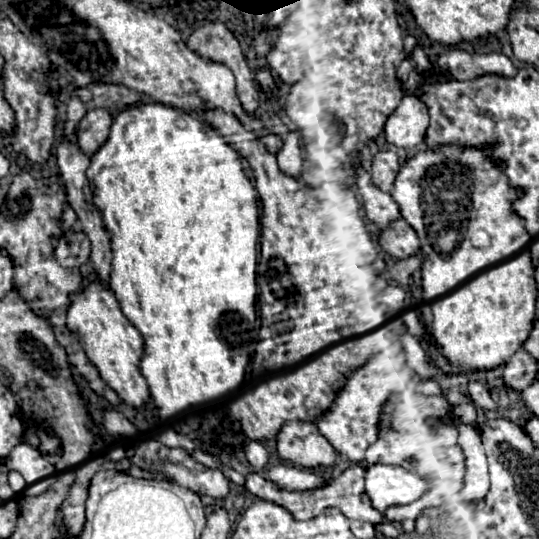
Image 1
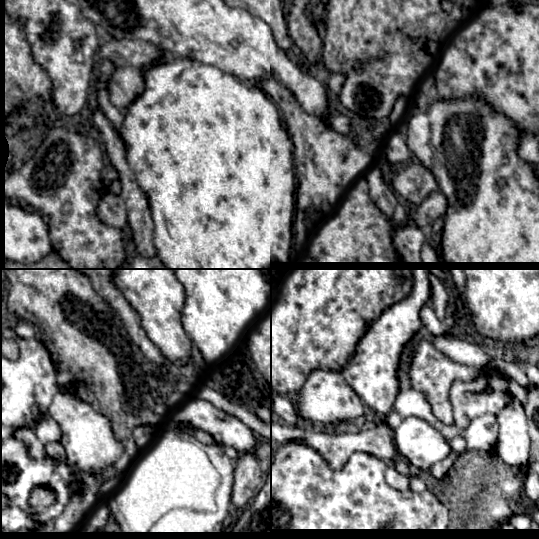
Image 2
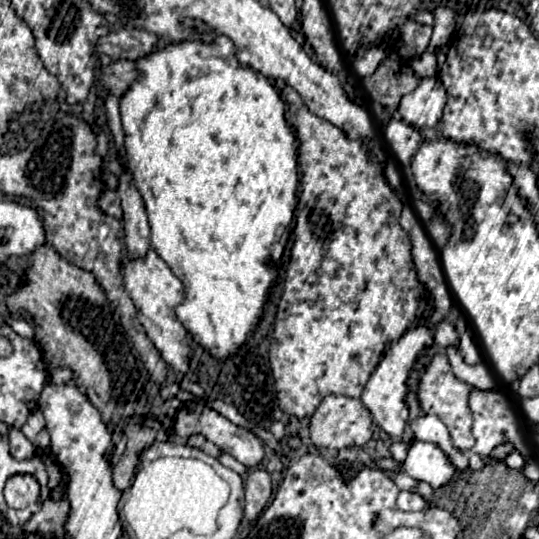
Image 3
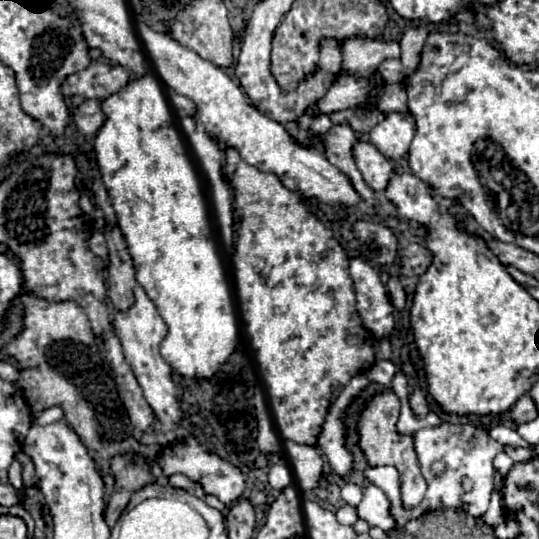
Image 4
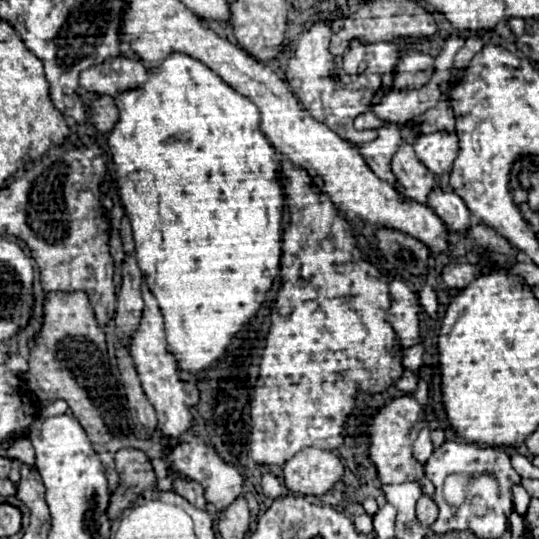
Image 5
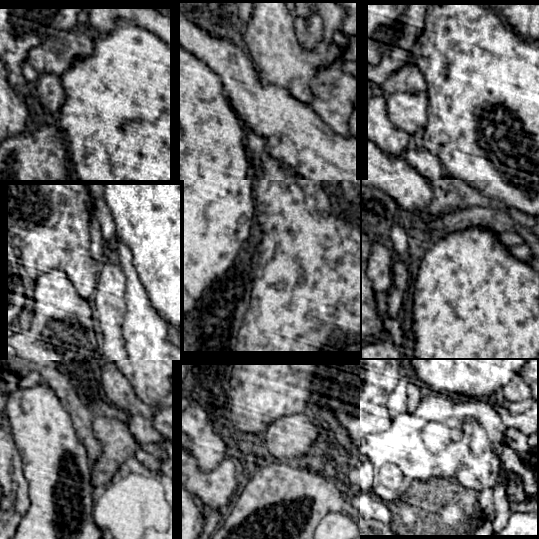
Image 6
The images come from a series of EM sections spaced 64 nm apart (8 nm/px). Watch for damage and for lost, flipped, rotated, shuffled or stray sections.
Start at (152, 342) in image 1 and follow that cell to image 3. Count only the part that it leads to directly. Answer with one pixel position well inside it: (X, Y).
(208, 149)

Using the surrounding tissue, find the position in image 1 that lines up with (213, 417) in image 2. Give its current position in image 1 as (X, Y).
(184, 461)

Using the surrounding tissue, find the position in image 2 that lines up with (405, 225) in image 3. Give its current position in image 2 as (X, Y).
(376, 205)

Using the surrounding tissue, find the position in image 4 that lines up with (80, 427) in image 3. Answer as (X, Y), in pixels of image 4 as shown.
(65, 469)

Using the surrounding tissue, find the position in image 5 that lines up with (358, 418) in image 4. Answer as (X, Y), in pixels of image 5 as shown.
(385, 430)

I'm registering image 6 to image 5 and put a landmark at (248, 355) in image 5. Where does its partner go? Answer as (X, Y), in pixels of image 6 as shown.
(229, 310)

